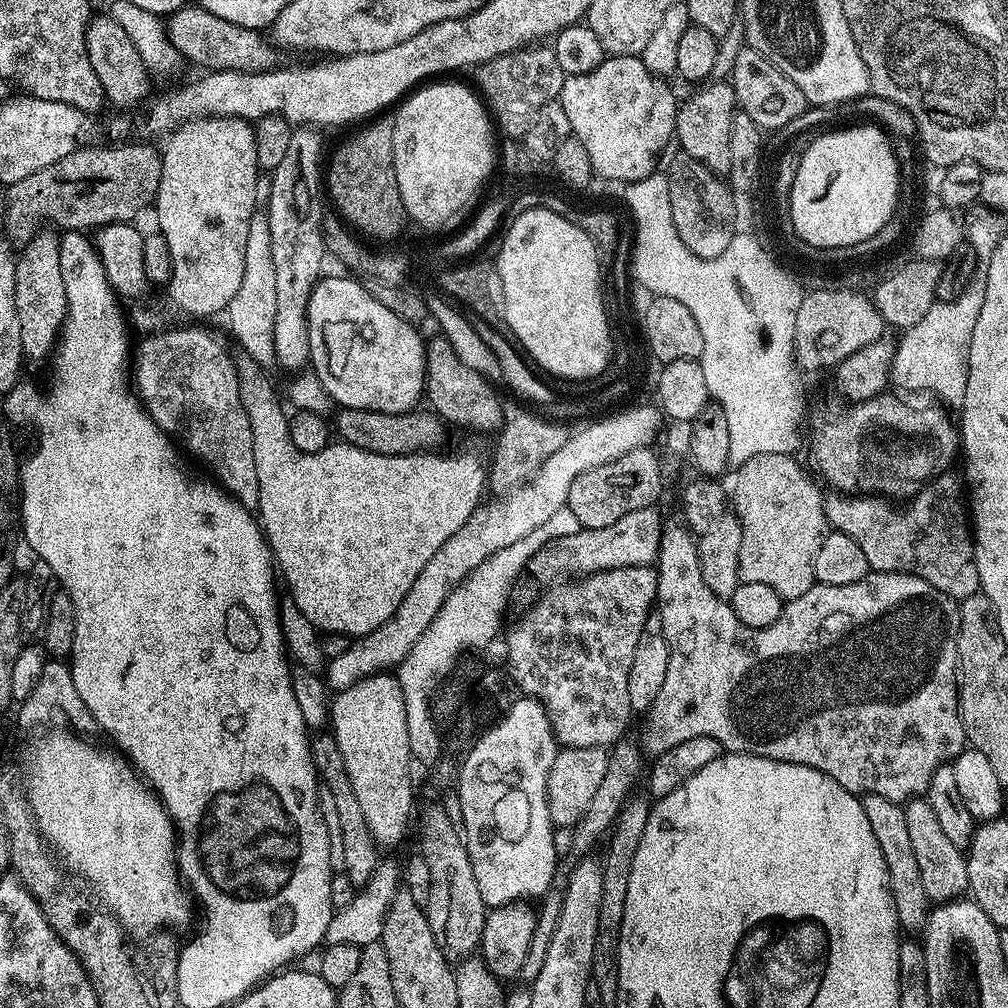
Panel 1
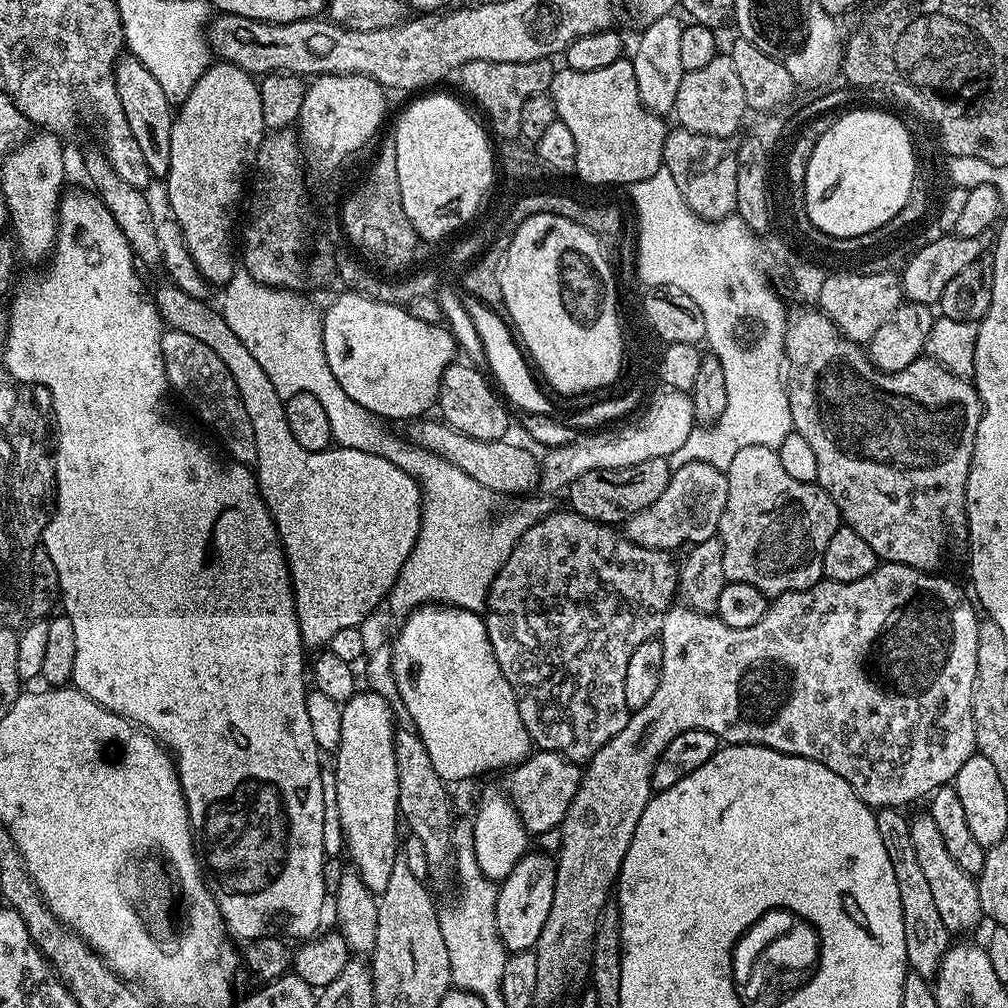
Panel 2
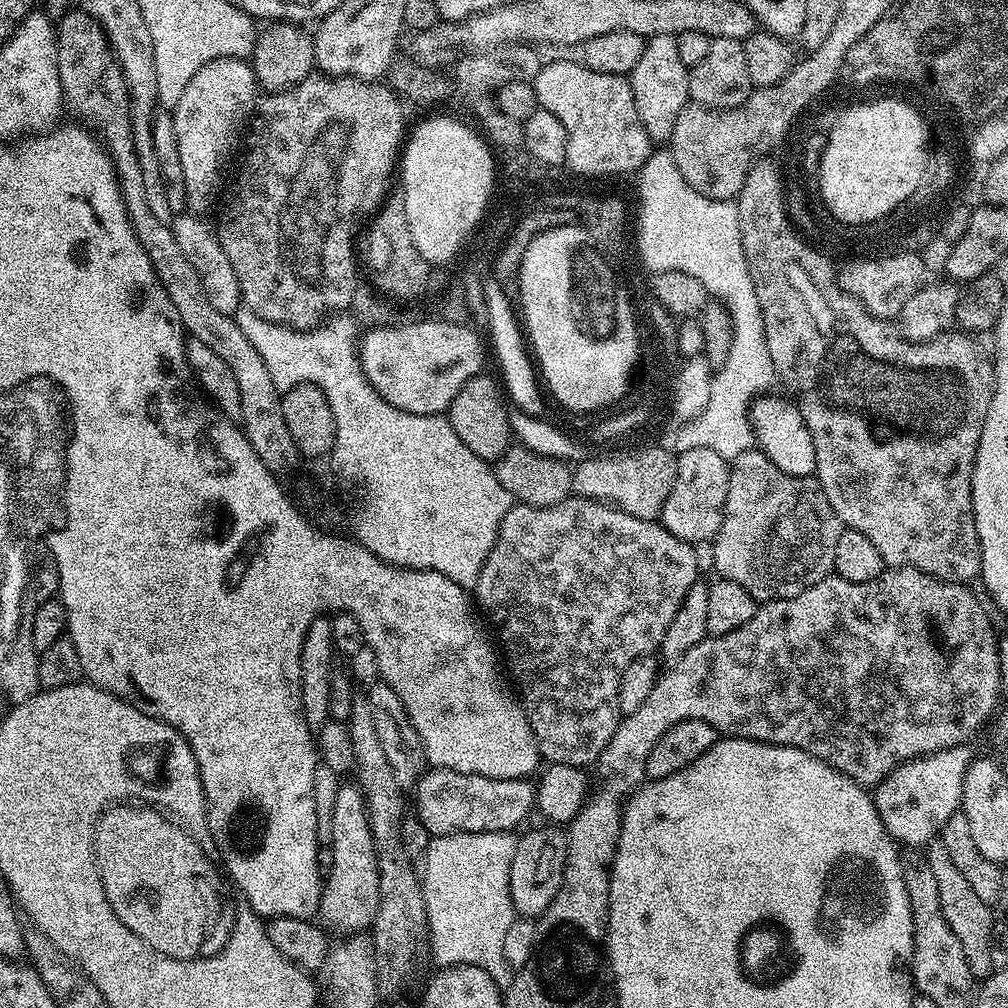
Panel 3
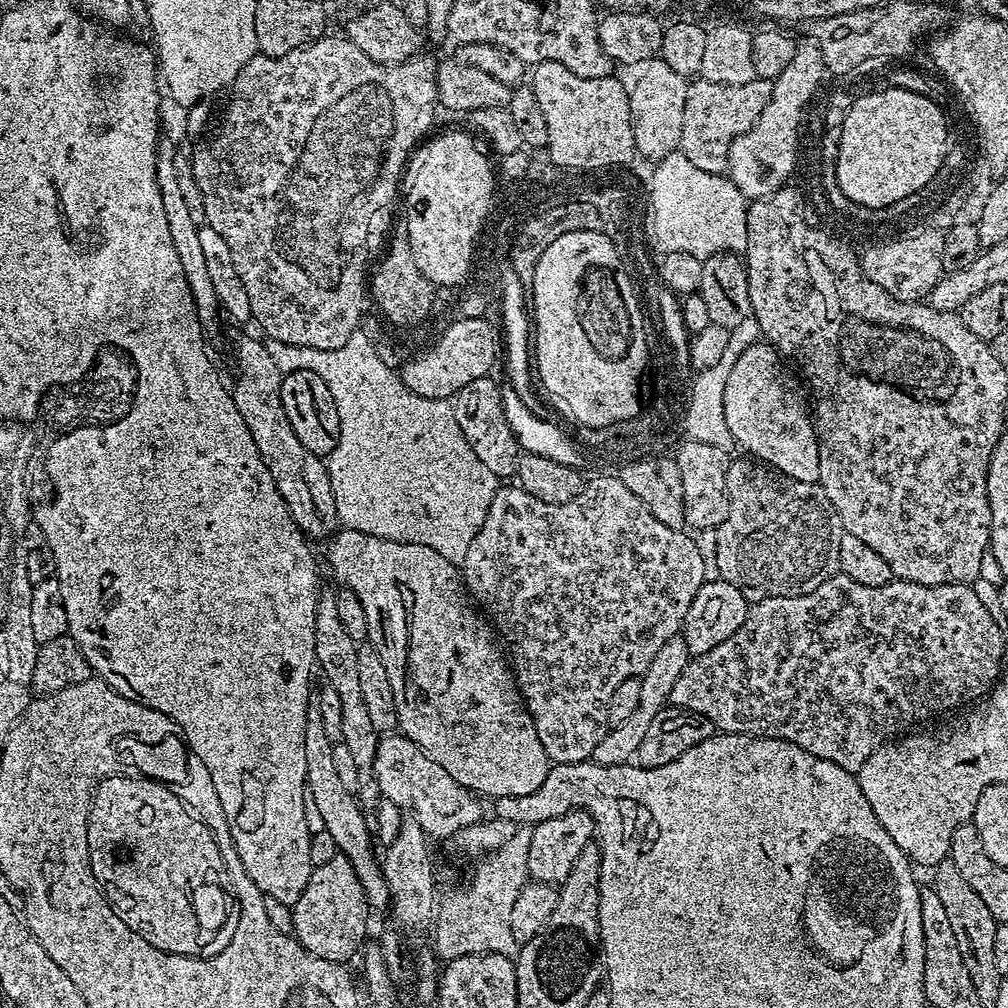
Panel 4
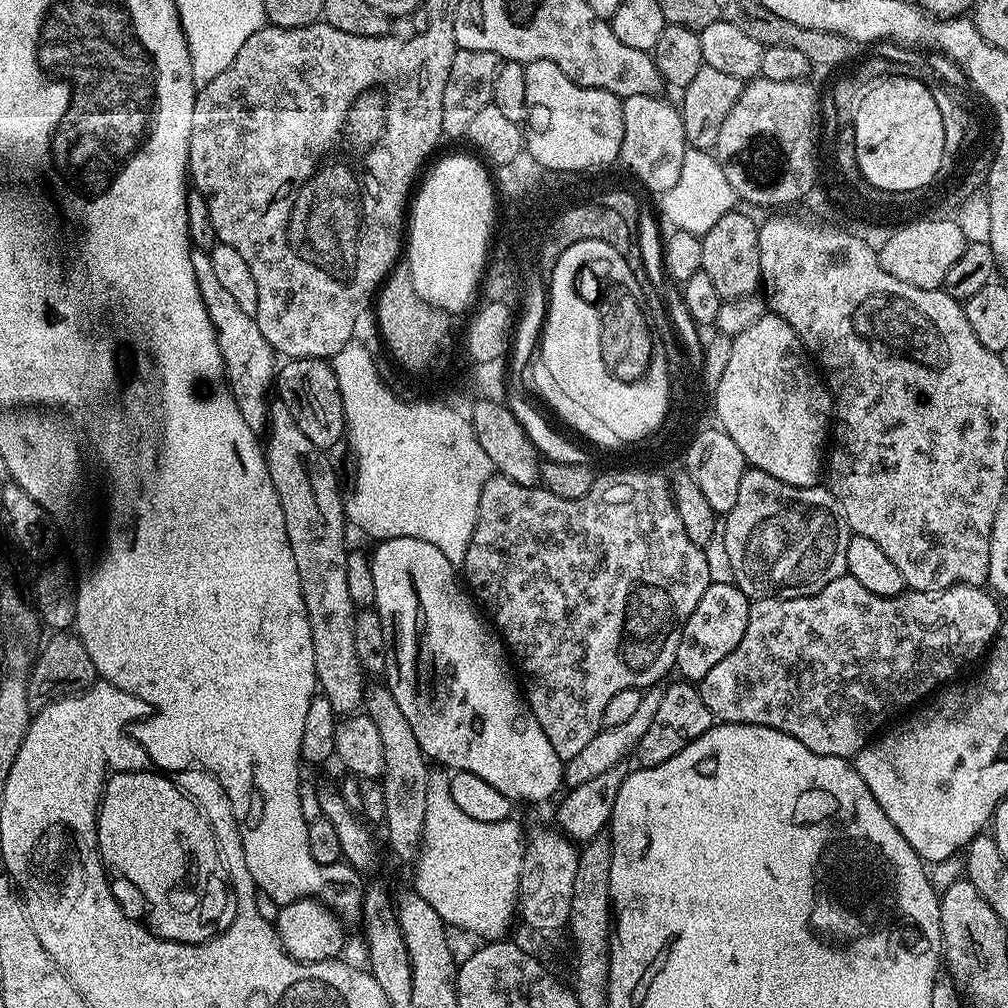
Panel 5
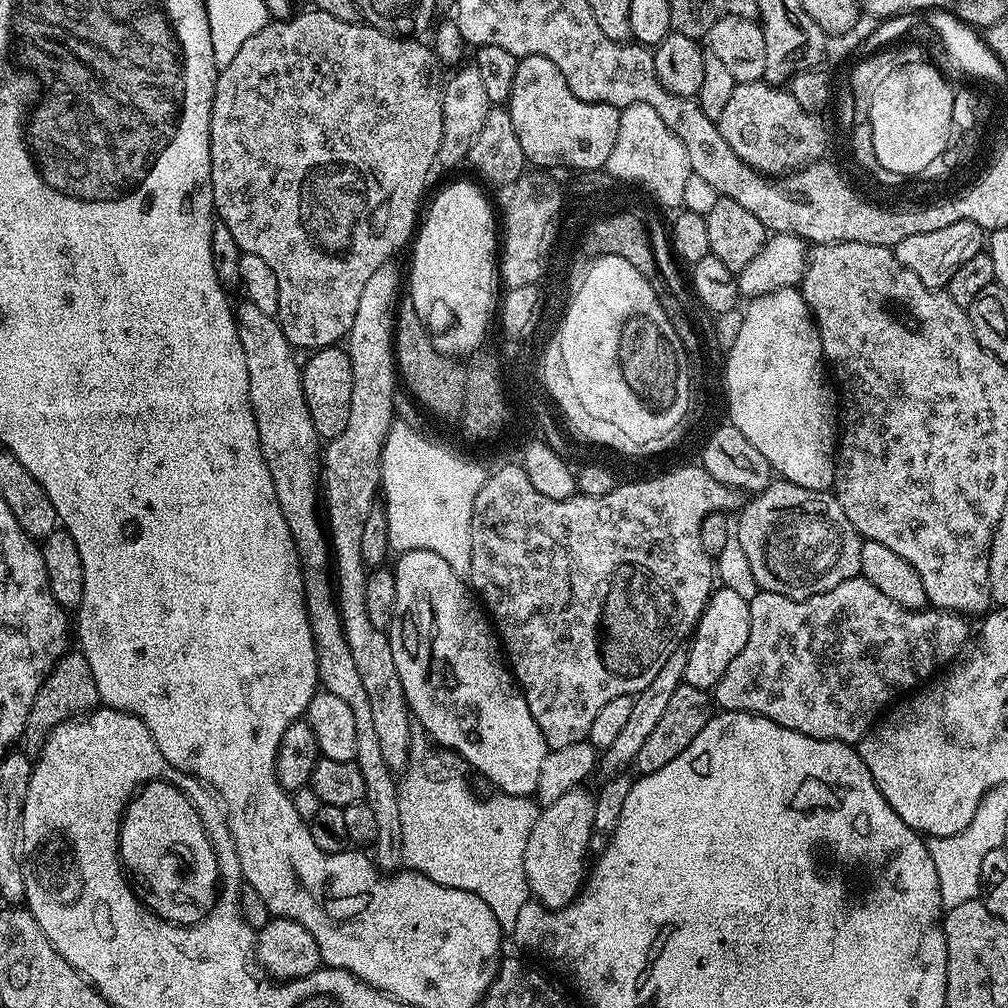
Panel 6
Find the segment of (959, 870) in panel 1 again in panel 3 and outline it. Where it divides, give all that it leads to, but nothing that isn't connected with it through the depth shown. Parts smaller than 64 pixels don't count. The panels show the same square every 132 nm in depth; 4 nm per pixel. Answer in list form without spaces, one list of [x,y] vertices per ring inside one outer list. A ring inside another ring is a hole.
[[[939,842],[927,845],[926,855],[930,862],[930,871],[935,875],[938,885],[938,898],[942,901],[942,914],[946,914],[946,922],[950,922],[950,930],[958,937],[958,943],[962,945],[962,951],[966,954],[966,962],[970,966],[970,974],[973,978],[984,978],[993,971],[990,962],[990,934],[994,917],[993,909],[966,882],[966,877],[961,874],[950,859],[950,853],[946,846]]]

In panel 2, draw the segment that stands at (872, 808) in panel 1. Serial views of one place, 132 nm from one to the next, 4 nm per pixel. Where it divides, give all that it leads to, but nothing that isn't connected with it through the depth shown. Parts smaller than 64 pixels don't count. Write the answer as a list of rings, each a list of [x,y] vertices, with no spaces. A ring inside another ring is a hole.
[[[881,808],[876,812],[878,822],[878,834],[882,834],[882,842],[886,846],[886,855],[890,858],[890,866],[894,866],[894,879],[898,882],[898,898],[902,898],[902,922],[906,930],[906,958],[908,967],[919,976],[929,978],[935,977],[936,971],[940,969],[940,963],[944,961],[944,955],[948,953],[950,945],[953,943],[953,933],[949,932],[942,922],[942,917],[938,915],[938,905],[934,902],[934,897],[930,891],[924,871],[918,862],[918,853],[914,851],[914,841],[910,838],[912,825],[909,817],[904,817],[905,813],[899,808]]]

